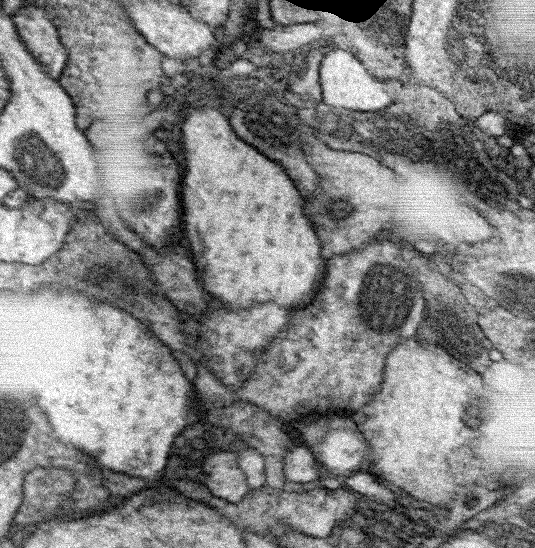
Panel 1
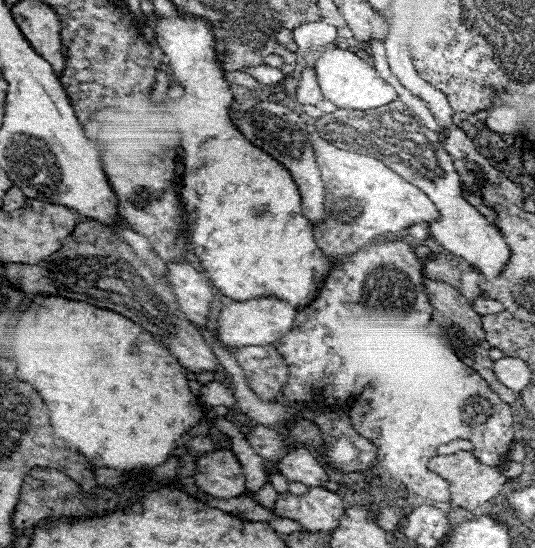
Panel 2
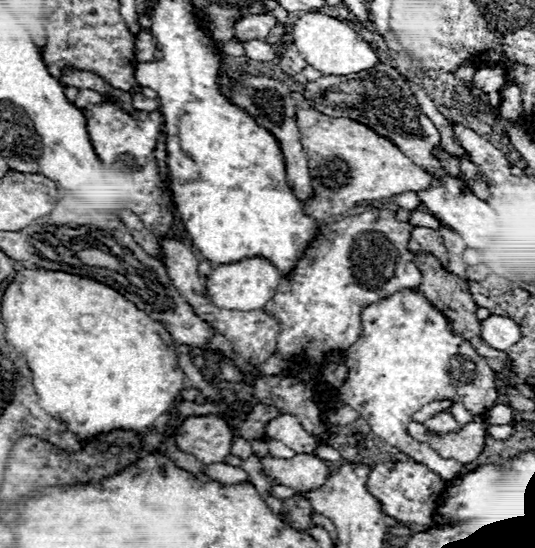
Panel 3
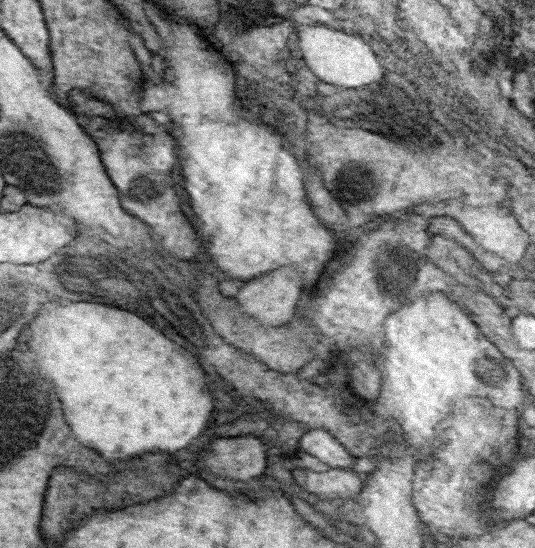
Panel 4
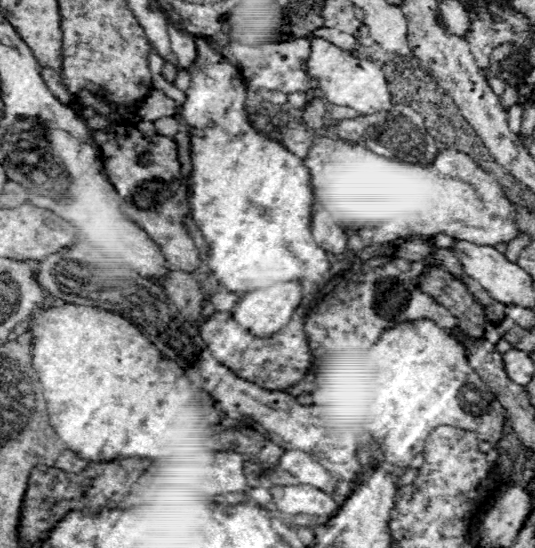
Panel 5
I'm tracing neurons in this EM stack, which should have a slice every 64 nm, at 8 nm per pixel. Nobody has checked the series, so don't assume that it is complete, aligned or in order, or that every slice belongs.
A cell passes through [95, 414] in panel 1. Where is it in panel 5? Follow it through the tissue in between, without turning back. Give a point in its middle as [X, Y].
[109, 393]

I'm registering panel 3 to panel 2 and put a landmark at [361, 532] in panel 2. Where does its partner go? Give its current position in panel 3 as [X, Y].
[348, 496]

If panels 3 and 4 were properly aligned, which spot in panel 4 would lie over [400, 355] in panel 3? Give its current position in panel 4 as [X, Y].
[428, 363]

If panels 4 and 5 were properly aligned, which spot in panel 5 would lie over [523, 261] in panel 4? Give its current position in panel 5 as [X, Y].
[518, 298]

